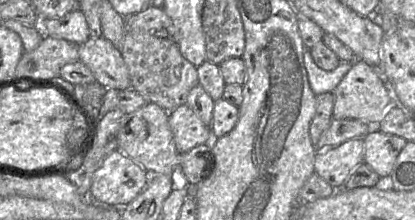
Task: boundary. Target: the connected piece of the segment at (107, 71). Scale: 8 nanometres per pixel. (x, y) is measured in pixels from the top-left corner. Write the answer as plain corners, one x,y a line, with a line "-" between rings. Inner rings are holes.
104,37
89,38
78,45
79,61
92,72
96,81
107,89
131,88
128,67
119,48

